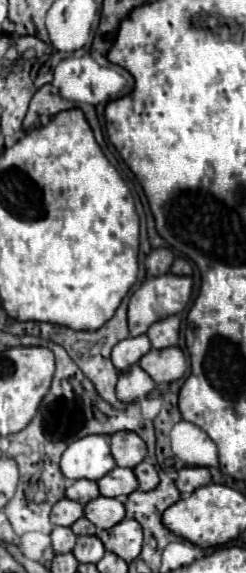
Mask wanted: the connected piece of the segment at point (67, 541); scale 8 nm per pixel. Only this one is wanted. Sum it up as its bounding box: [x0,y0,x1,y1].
[50,527,76,553]

